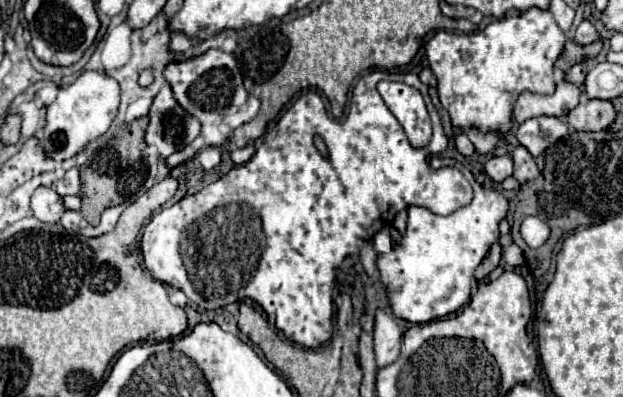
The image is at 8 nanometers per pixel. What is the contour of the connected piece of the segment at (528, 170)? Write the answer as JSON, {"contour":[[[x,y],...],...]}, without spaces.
{"contour":[[[516,147],[514,153],[512,153],[512,161],[514,161],[514,179],[520,181],[520,183],[526,183],[526,181],[532,181],[534,177],[538,177],[538,167],[536,167],[536,161],[534,157],[528,153],[526,147]]]}

